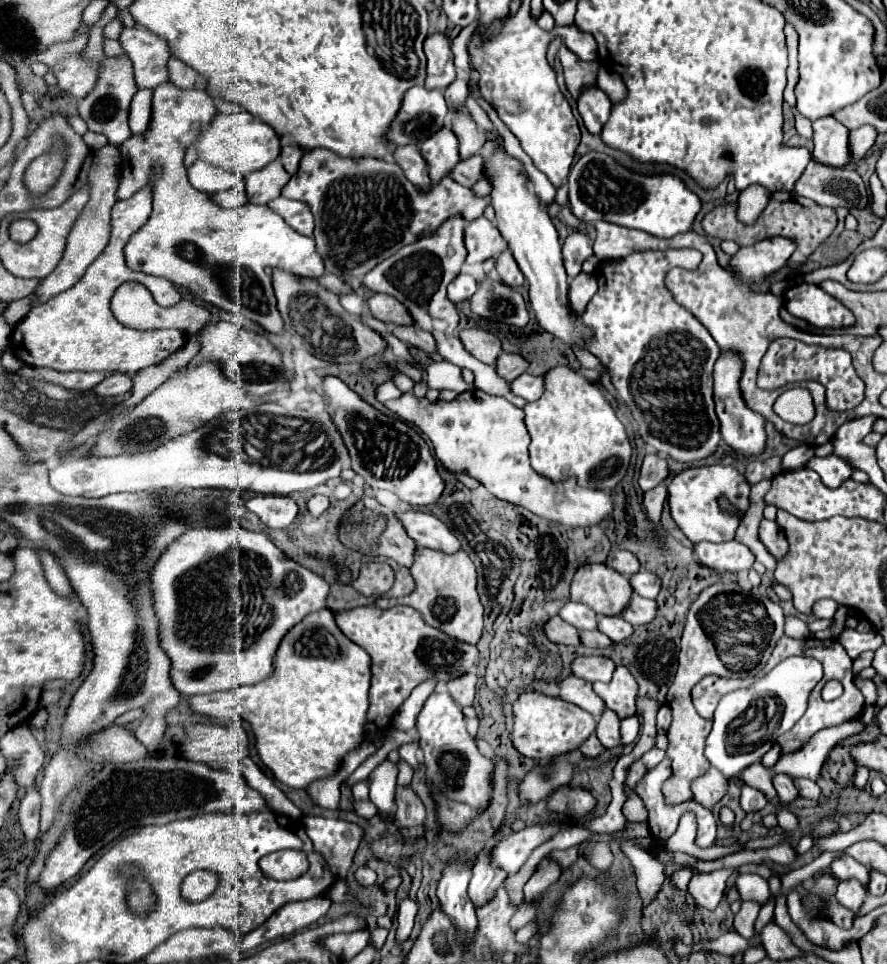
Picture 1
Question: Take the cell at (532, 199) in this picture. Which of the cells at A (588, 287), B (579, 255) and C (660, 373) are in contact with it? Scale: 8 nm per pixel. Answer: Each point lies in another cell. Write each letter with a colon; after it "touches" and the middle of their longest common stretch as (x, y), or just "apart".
A: touches (568, 302)
B: touches (562, 263)
C: touches (587, 330)

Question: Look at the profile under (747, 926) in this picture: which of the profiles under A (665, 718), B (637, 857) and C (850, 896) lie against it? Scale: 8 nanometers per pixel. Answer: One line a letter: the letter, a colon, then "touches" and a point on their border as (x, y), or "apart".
A: apart
B: apart
C: apart

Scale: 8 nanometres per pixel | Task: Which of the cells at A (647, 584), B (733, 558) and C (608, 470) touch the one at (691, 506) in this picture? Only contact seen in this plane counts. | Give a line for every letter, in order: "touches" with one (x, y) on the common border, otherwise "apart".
A: apart
B: touches (713, 541)
C: apart

